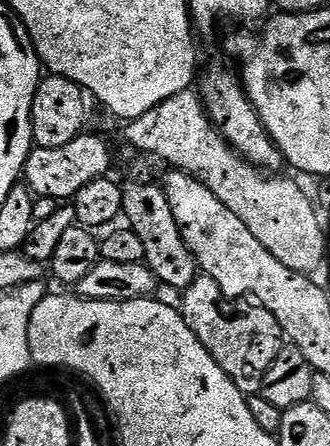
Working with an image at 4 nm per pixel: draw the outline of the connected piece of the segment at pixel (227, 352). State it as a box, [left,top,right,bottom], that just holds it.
[182,275,285,397]

